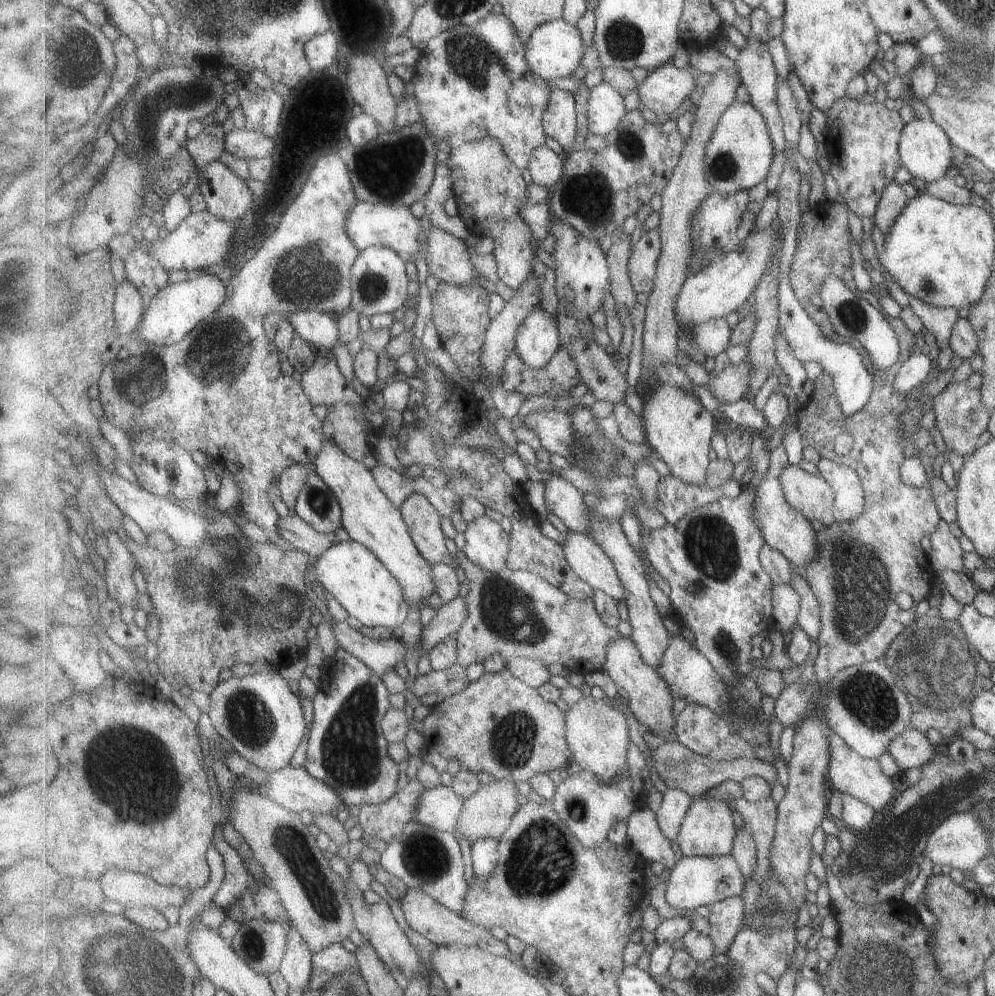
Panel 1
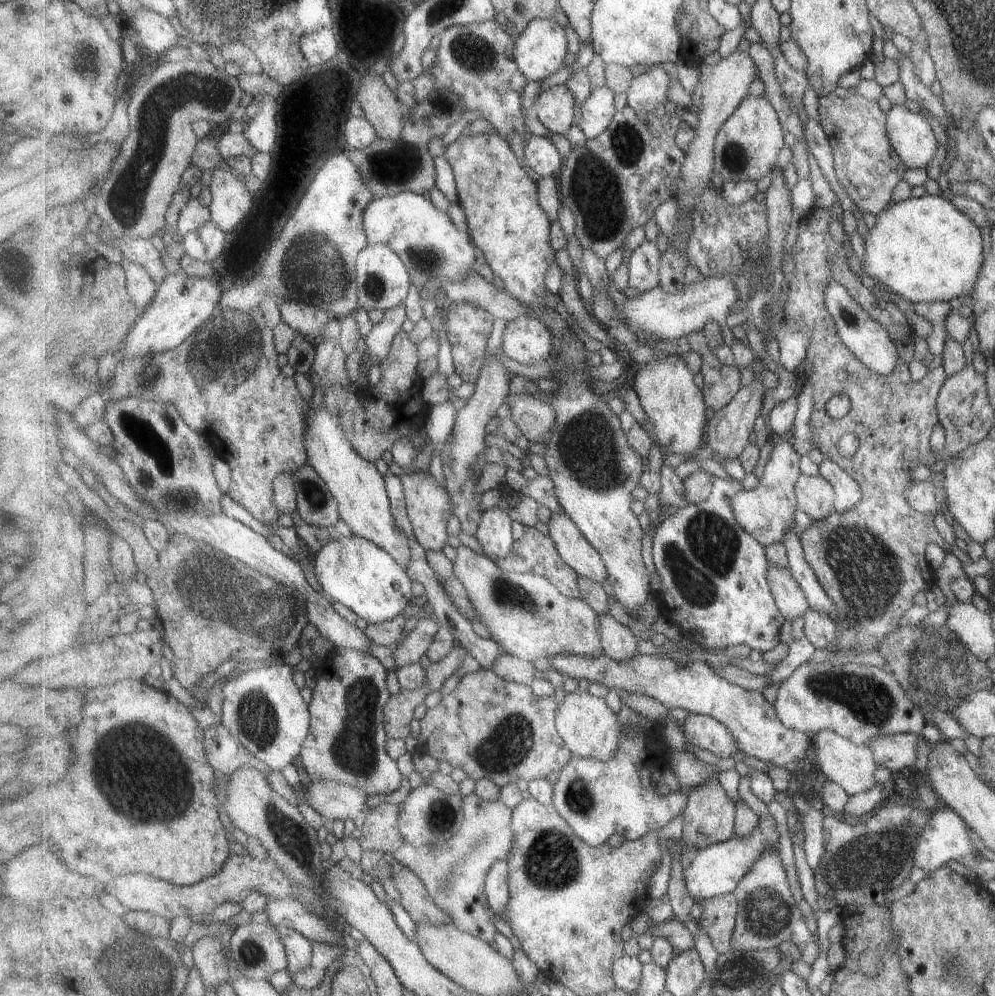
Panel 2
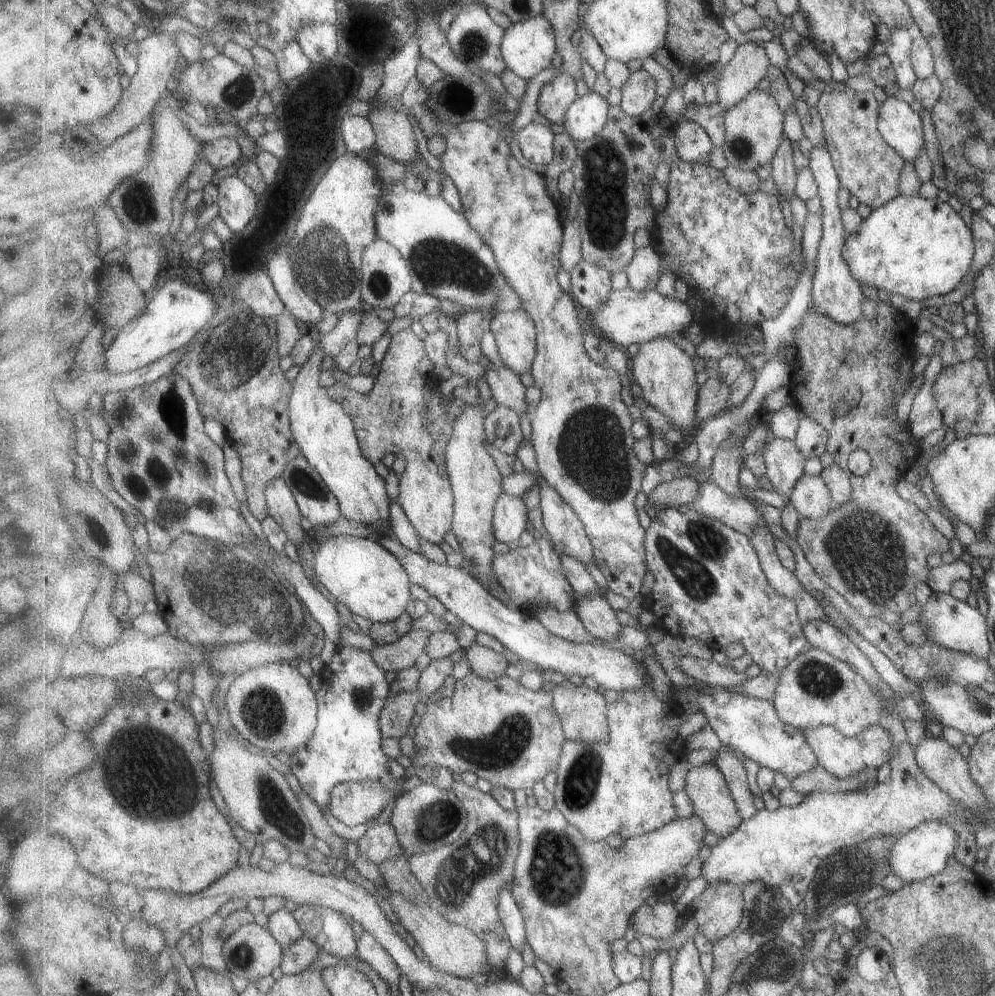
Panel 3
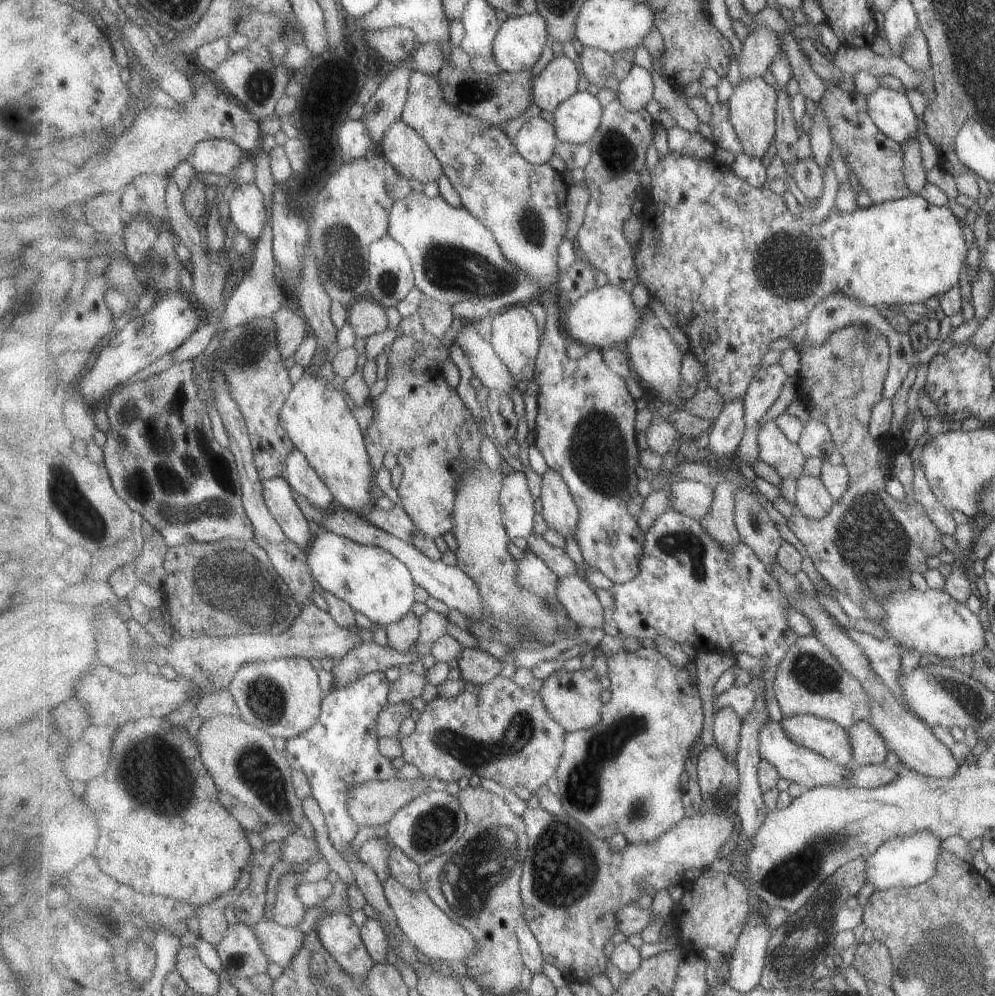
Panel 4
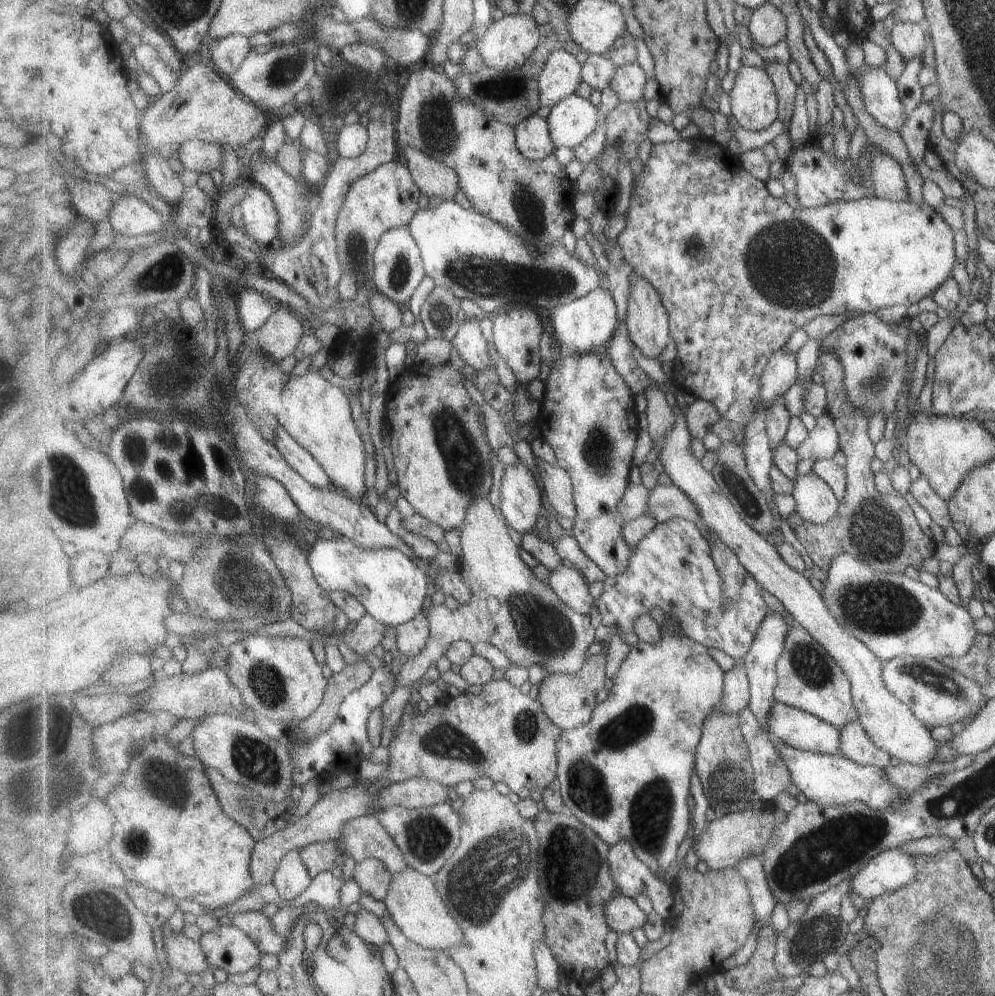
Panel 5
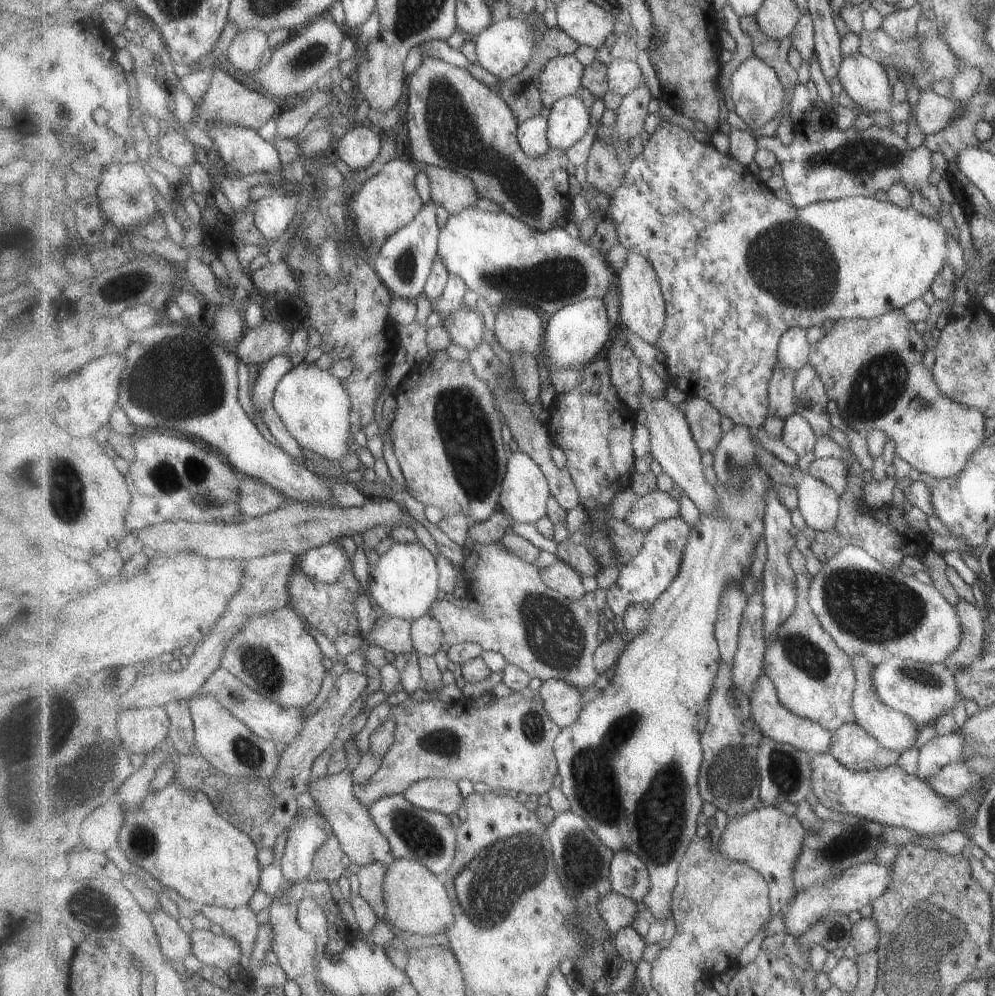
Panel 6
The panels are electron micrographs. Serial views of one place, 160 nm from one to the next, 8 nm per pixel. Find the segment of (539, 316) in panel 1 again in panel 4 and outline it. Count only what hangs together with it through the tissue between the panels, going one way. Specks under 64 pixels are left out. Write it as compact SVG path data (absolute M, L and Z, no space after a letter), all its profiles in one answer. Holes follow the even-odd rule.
M524 305L509 307L509 310L493 316L491 322L492 338L490 342L499 358L509 368L516 382L531 381L536 376L536 360L540 353L539 346L542 336L539 336L539 326L535 316Z

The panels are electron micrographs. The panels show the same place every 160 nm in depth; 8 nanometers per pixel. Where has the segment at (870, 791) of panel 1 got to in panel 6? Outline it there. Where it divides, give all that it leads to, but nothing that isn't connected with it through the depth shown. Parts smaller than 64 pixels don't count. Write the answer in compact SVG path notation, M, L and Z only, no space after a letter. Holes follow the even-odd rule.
M764 672L755 683L750 694L750 701L752 702L753 716L765 737L778 743L792 744L795 748L805 751L808 754L828 752L829 747L832 745L834 731L821 726L818 722L803 718L796 715L793 711L787 710L780 703L778 690L767 673Z

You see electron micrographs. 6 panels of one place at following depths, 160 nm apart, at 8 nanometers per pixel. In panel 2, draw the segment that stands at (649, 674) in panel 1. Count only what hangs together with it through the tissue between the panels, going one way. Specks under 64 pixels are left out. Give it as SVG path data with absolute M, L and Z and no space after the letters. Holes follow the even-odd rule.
M610 613L603 614L601 618L601 643L604 653L617 660L617 662L627 662L640 654L637 652L639 639L629 626L618 622Z

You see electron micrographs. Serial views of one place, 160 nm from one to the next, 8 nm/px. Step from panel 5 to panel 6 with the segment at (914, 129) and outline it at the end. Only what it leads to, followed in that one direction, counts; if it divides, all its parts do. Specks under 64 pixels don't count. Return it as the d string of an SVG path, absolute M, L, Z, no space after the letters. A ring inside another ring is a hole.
M932 90L920 91L920 100L915 107L915 122L925 135L948 127L958 116L962 104L939 96Z

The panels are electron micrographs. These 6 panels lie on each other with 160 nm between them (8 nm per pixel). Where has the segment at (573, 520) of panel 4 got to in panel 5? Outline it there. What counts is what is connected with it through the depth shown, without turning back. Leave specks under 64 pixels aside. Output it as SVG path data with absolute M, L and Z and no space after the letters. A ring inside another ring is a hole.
M537 460L537 474L545 499L557 515L565 518L576 517L574 486L570 474L557 464Z

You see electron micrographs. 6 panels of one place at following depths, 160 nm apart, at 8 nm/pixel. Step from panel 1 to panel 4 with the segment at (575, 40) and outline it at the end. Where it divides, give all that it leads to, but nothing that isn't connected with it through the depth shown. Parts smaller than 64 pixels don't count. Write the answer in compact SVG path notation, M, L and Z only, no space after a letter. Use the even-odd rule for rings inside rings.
M539 11L524 16L508 17L493 39L491 58L496 62L497 69L501 71L514 73L531 69L541 58L545 46L550 44L549 37L551 36L548 31L548 22Z

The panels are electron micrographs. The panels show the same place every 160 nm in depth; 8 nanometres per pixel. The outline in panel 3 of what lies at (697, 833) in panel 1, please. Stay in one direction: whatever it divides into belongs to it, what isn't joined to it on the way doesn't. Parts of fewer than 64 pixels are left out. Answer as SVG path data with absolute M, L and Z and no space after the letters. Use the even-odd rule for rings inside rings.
M706 762L700 766L692 767L686 781L684 791L693 803L694 813L701 817L708 830L721 838L725 838L735 833L744 824L744 819L737 808L736 799L733 798L732 790L716 763Z

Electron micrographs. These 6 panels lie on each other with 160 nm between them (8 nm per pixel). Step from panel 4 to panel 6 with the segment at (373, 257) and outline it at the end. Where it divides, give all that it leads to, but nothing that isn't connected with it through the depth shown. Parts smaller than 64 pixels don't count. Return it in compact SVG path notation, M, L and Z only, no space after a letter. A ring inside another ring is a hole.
M429 200L424 209L407 225L384 242L380 253L372 260L372 265L379 278L389 287L393 296L415 301L420 297L433 265L438 257L440 223L438 218L439 205Z

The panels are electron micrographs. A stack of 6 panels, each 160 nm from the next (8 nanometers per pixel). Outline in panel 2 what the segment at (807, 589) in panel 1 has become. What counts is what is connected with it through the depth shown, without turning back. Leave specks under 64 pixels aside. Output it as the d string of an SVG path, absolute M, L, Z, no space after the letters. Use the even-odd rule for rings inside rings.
M809 608L803 614L805 637L817 648L835 651L837 648L837 623L829 614Z

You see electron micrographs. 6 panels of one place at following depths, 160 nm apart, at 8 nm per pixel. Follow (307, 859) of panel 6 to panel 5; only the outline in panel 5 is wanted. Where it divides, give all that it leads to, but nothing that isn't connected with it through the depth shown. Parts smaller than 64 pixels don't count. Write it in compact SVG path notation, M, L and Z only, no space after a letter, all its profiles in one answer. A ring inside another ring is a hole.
M295 849L286 854L275 873L273 884L281 897L281 906L287 905L312 883L309 867L303 862L300 852L301 849Z

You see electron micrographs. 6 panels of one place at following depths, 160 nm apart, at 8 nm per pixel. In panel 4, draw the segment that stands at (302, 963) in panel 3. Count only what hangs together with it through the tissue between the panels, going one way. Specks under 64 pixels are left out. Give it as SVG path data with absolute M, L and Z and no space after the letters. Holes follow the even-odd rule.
M267 918L251 926L262 942L265 954L268 954L271 963L283 968L300 952L307 934L297 927L281 926Z

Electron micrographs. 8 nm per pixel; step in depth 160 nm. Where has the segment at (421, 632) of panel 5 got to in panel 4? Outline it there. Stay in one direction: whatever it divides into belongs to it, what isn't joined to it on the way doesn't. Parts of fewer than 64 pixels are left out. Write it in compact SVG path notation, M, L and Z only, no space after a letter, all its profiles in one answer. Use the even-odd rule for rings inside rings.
M414 613L387 626L387 644L399 652L406 653L416 648L420 637L420 618Z

